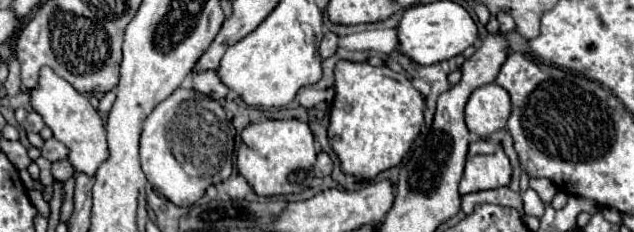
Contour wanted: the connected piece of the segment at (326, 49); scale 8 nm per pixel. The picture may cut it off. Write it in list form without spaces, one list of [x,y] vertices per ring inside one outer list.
[[[326,33],[322,43],[320,43],[320,57],[326,59],[326,57],[332,57],[336,53],[336,43],[338,43],[338,37],[334,33]]]

